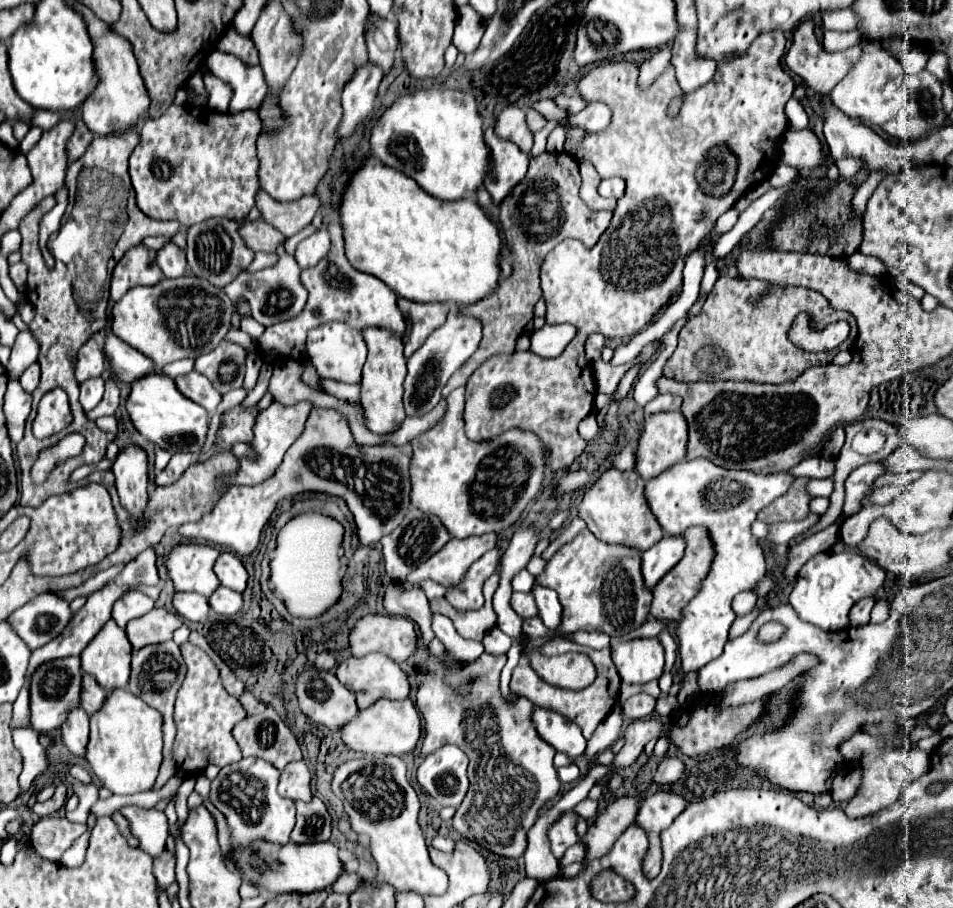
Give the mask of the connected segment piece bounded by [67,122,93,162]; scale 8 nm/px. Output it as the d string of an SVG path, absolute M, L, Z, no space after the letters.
M79 122L77 128L75 128L75 134L71 136L69 146L67 146L67 150L69 150L69 162L81 158L91 140L93 140L93 134L83 126L83 122Z

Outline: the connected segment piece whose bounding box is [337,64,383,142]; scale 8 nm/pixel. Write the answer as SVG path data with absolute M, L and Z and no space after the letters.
M367 64L365 68L357 70L357 76L345 86L343 92L343 118L337 126L337 142L349 138L359 124L371 114L377 98L377 90L381 84L381 72Z

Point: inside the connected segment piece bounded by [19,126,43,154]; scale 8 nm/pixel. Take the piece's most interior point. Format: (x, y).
(34, 134)

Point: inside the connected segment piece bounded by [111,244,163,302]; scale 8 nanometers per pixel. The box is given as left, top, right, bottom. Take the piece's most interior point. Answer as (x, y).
(138, 266)

